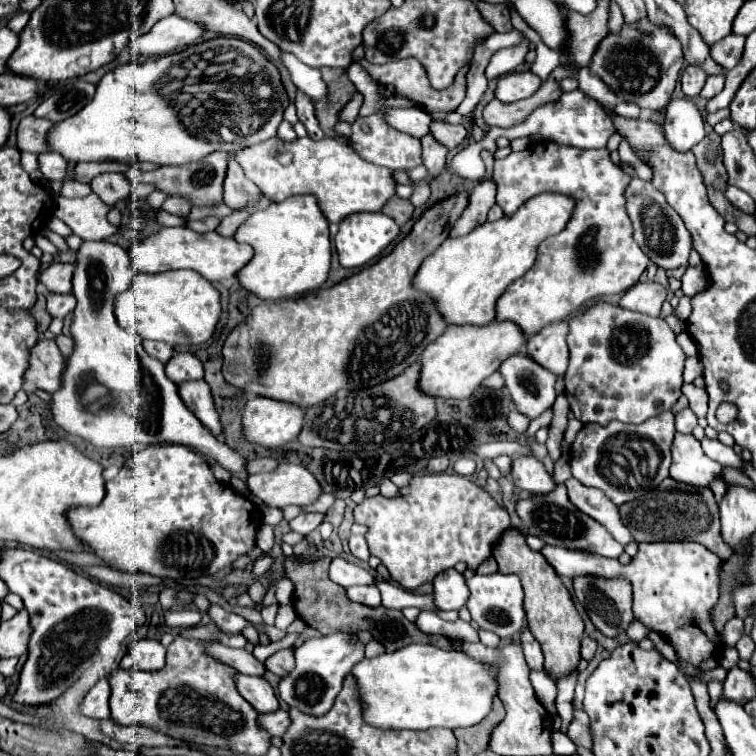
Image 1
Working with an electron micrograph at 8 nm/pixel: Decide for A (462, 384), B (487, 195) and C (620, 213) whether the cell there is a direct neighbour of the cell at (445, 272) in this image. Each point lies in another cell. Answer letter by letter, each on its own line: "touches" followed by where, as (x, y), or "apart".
A: touches (470, 324)
B: touches (468, 232)
C: touches (541, 243)

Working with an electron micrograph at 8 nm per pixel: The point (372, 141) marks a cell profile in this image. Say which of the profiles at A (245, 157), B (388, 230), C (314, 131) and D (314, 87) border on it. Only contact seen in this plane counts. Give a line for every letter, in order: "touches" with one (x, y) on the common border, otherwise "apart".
A: touches (368, 160)
B: apart
C: apart
D: apart

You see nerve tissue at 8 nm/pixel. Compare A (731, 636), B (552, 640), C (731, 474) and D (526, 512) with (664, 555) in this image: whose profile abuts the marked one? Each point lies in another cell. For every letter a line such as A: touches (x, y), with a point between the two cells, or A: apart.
A: touches (722, 639)
B: touches (549, 563)
C: apart
D: touches (582, 550)

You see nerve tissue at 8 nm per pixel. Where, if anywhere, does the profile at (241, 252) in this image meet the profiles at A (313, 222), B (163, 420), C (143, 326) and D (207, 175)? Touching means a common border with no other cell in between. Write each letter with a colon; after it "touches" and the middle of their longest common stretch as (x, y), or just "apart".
A: touches (250, 258)
B: touches (130, 259)
C: touches (185, 268)
D: apart

